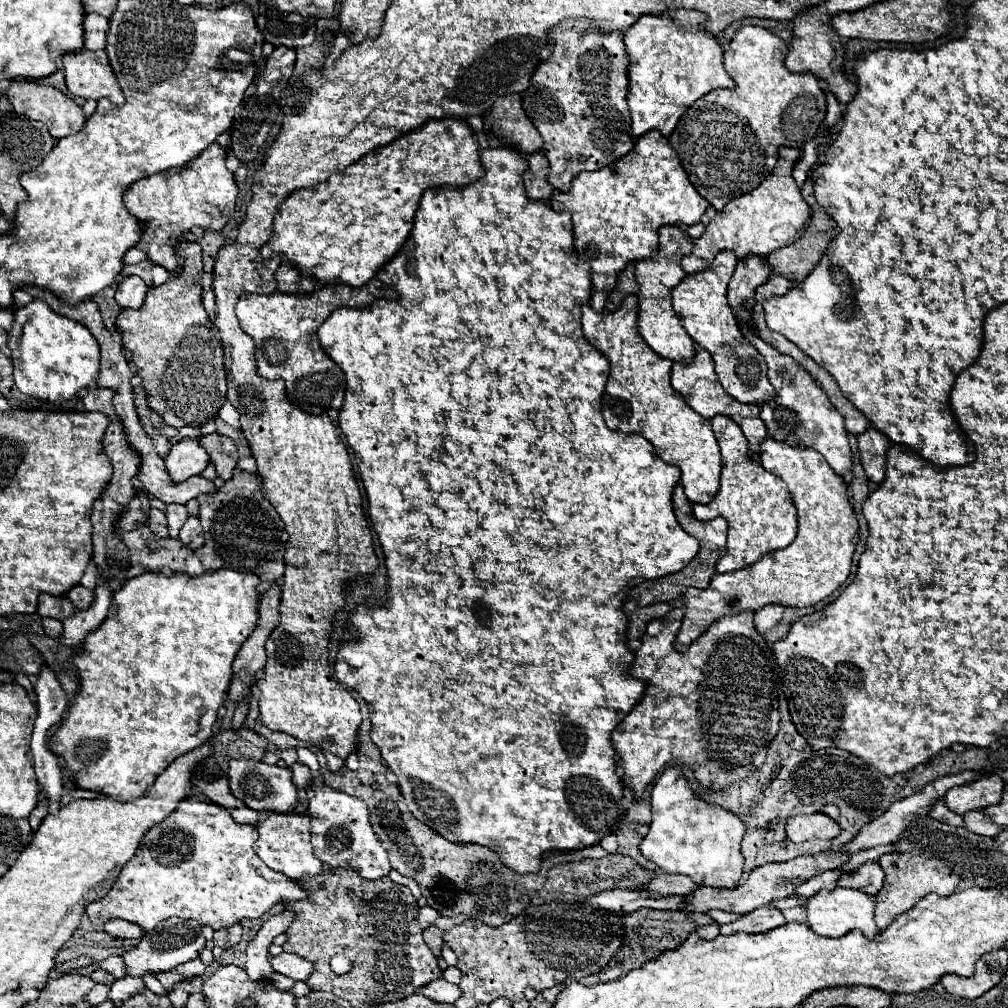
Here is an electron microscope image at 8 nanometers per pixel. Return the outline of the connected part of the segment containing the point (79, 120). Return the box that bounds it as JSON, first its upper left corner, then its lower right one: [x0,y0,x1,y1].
[6,78,86,138]

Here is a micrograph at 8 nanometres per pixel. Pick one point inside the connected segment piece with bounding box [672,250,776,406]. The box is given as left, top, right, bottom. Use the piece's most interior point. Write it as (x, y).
(700, 299)

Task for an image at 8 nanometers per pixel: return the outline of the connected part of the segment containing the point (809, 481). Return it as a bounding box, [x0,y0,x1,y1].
[674,436,858,652]

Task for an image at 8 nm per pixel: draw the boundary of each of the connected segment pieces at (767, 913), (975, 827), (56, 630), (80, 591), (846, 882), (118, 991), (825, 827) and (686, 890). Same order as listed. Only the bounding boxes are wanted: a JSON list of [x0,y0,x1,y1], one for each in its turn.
[[720,908,786,934],[964,810,1002,838],[42,618,62,638],[66,584,94,608],[838,862,884,896],[110,976,146,1001],[786,812,832,842],[638,874,698,896]]

